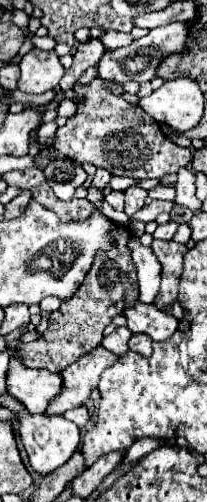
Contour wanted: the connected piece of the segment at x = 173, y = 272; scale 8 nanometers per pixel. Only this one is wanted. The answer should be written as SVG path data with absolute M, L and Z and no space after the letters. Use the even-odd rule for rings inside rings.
M154 240L151 248L162 264L162 284L160 284L160 294L156 296L154 304L164 310L178 298L178 282L184 270L184 254L188 252L188 248L186 244L178 244L174 240L170 242Z

